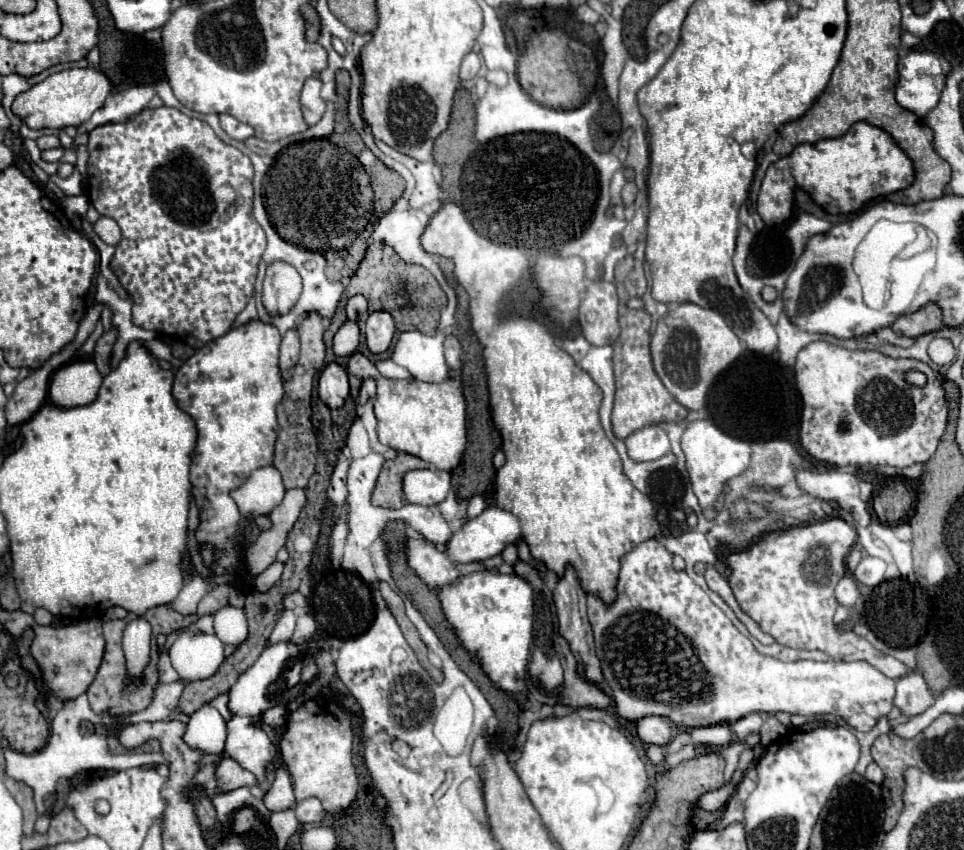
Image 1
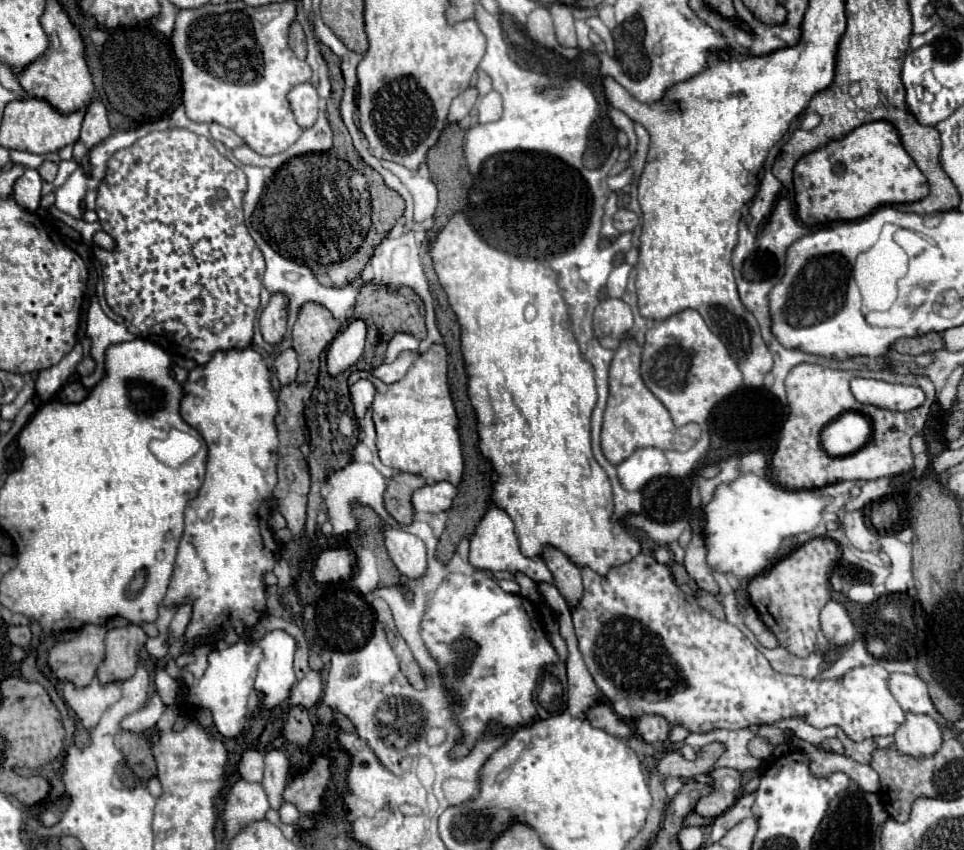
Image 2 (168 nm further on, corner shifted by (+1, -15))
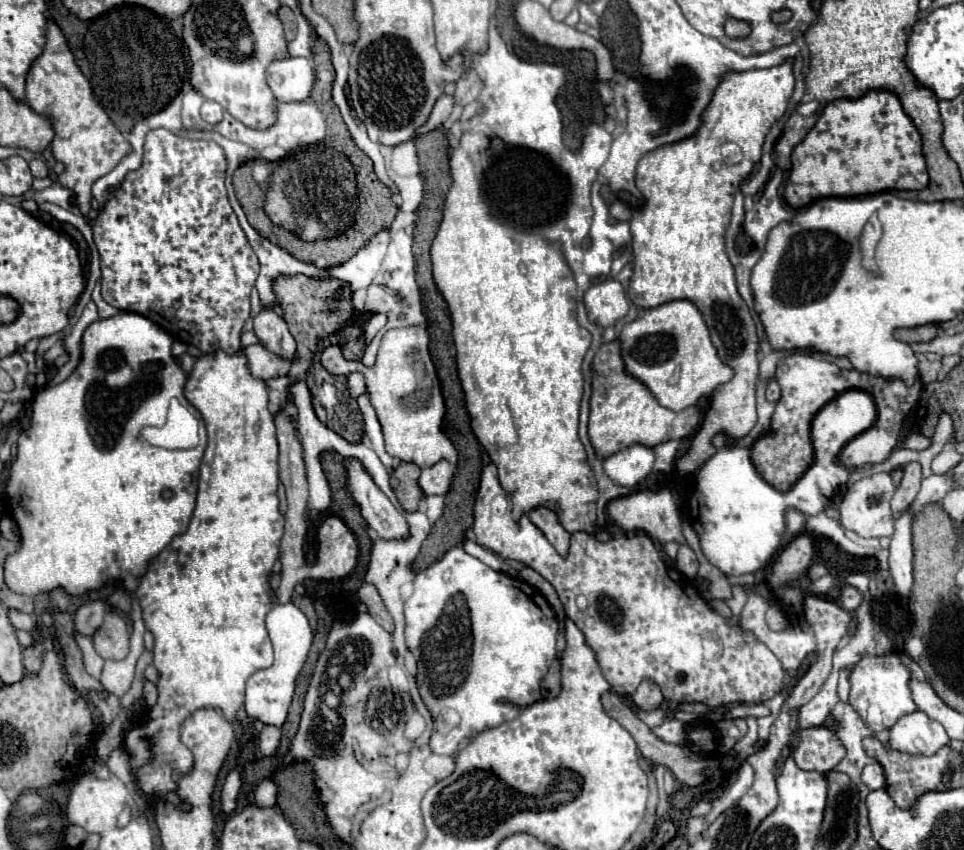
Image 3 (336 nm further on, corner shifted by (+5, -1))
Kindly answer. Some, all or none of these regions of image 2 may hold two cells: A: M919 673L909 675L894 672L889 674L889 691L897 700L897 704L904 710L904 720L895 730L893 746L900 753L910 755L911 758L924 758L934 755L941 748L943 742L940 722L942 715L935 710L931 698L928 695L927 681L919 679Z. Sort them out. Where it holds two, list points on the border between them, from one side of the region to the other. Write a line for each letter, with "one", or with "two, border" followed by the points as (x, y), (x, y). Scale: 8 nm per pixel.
A: two, border (904, 711), (911, 710), (915, 713), (929, 714), (939, 722)

